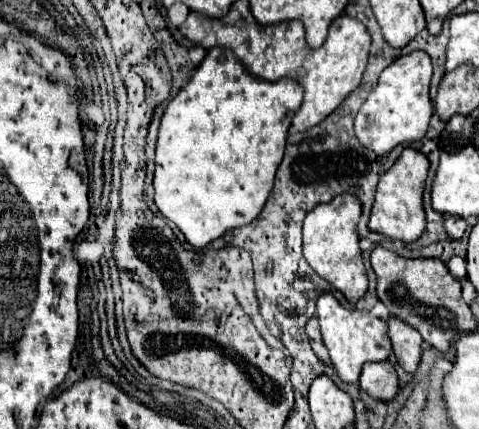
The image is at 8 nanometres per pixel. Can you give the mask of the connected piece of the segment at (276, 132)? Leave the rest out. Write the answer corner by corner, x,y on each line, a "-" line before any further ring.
227,47
209,49
187,87
169,101
157,139
153,199
163,217
171,219
193,247
205,247
227,229
249,225
261,213
285,153
291,119
301,103
301,83
295,79
279,79
273,83
263,81
261,77
251,75

